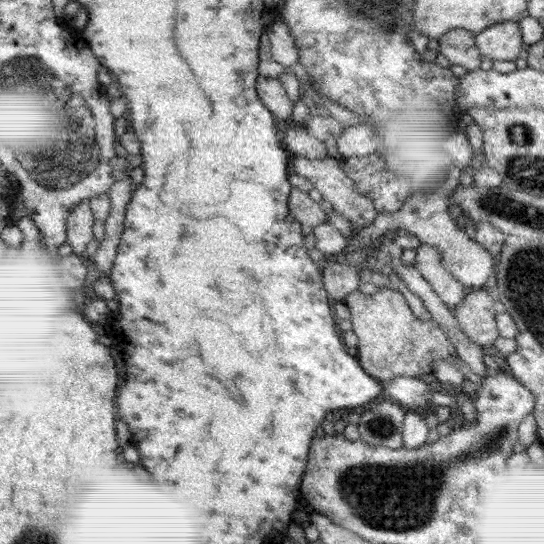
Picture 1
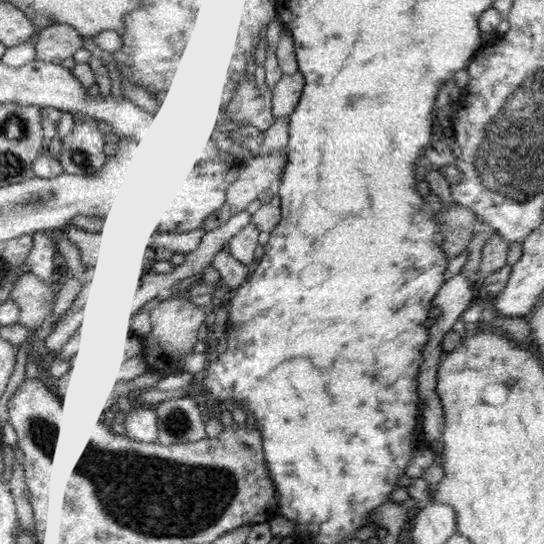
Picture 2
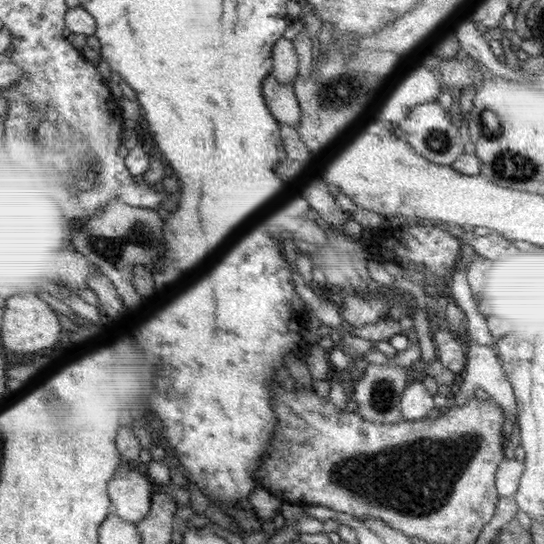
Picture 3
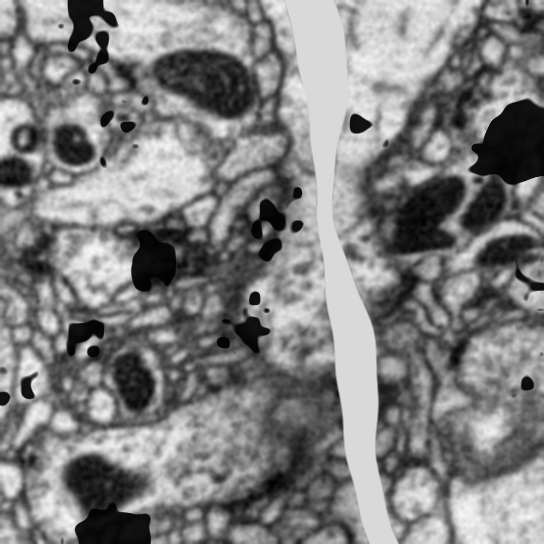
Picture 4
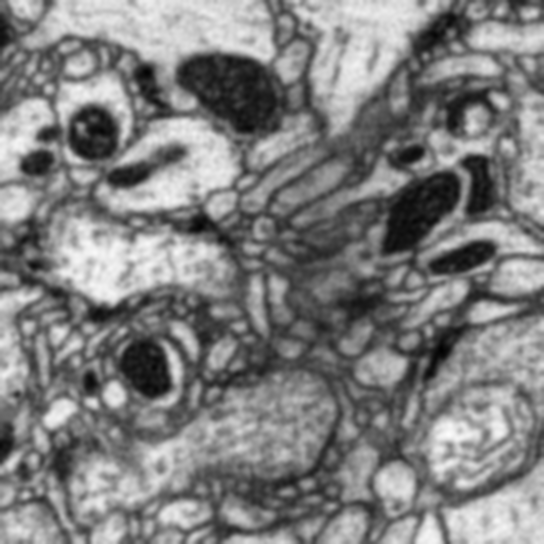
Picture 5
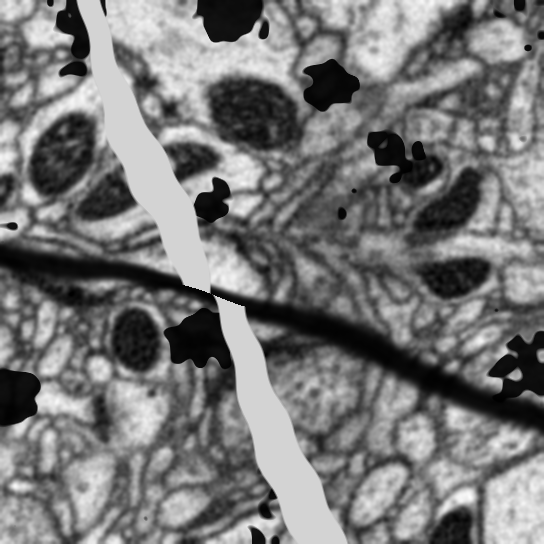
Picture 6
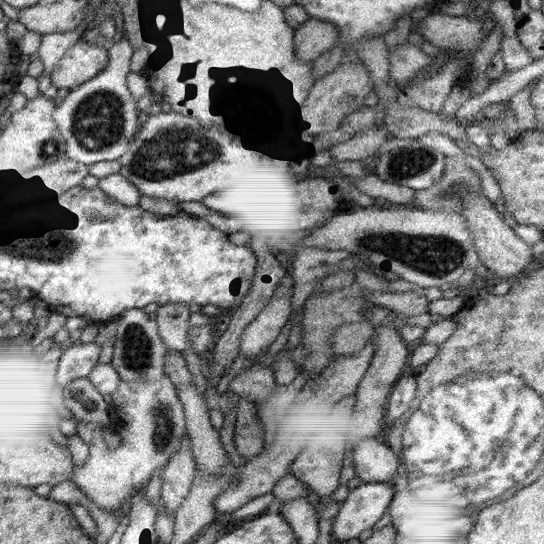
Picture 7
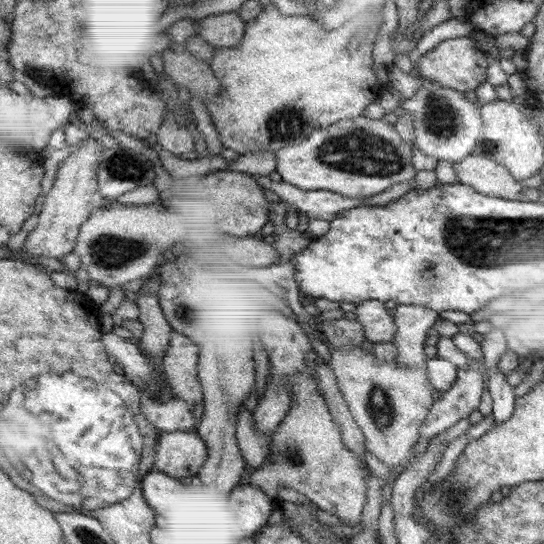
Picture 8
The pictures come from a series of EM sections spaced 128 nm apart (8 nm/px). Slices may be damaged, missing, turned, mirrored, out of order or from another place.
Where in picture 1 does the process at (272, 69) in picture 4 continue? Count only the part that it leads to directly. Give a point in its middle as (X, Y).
(271, 91)

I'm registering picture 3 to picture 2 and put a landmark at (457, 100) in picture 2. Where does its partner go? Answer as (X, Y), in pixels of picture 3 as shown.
(119, 105)

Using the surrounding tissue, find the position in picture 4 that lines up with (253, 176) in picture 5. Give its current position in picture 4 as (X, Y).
(241, 178)

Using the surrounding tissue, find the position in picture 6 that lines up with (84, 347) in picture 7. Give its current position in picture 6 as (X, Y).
(75, 327)

